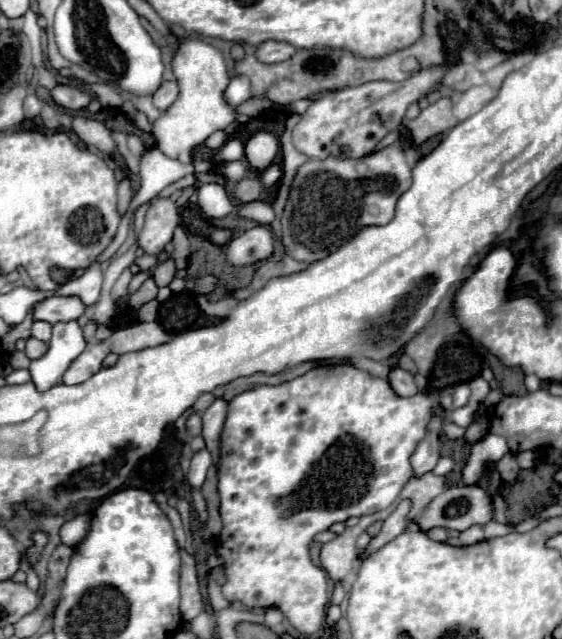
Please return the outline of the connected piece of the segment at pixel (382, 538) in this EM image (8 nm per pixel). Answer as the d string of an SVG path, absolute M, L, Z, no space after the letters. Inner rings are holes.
M403 500L403 502L397 506L397 510L383 522L381 532L379 532L375 538L371 538L369 546L359 554L361 560L365 560L367 556L375 554L375 550L383 548L383 546L385 546L387 542L391 542L395 536L399 536L401 532L405 532L405 528L407 528L407 512L409 512L409 506L411 506L409 500Z

